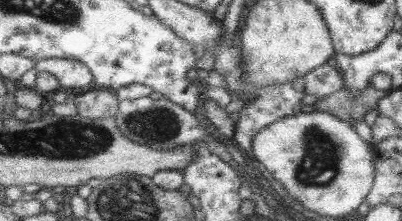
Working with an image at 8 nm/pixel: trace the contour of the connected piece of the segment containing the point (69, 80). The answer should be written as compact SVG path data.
M44 58L36 61L37 71L47 71L54 74L65 91L72 88L87 88L94 82L91 69L83 61L63 58Z

